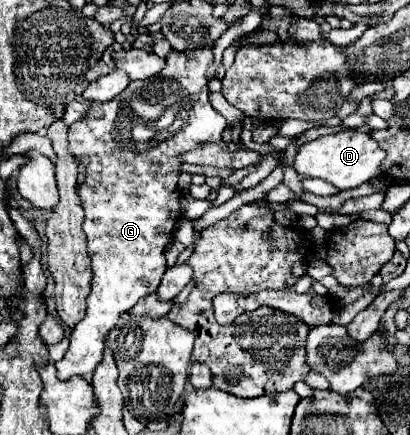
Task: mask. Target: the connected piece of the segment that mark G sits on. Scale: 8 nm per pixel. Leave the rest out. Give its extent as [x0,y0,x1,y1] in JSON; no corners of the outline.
[55,50,227,380]

